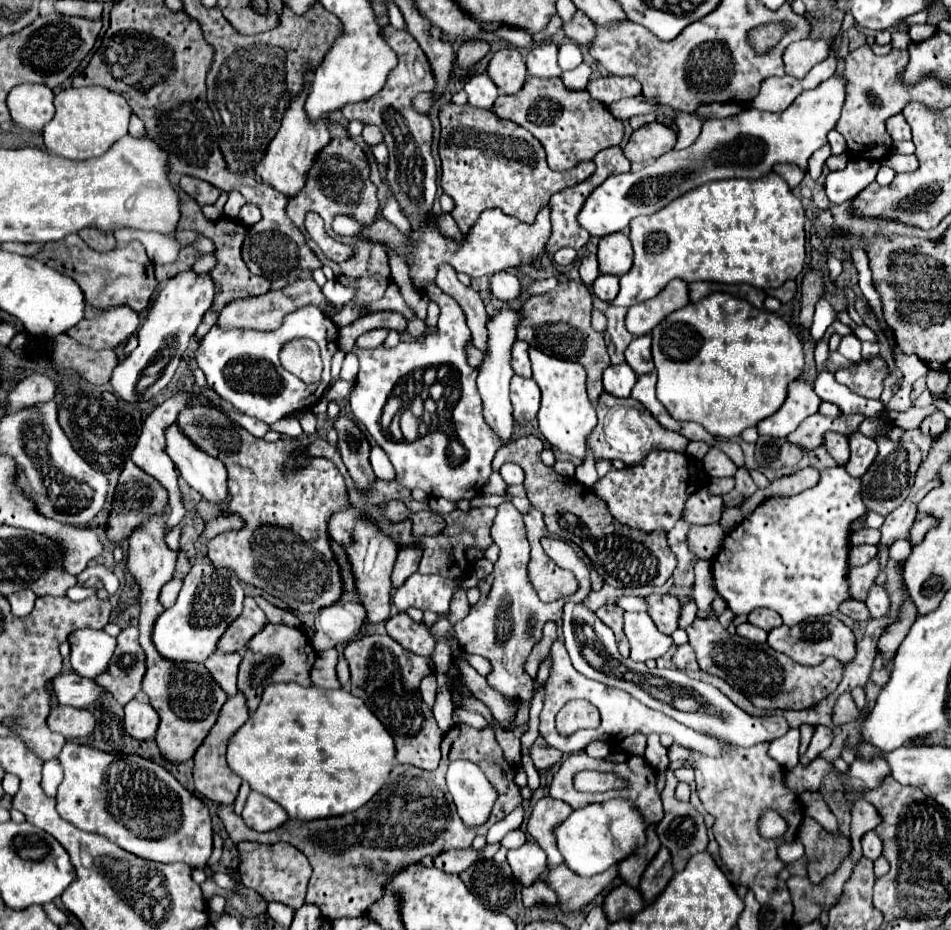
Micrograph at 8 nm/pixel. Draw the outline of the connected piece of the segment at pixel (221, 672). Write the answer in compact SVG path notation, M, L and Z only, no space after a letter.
M211 654L205 660L205 668L213 676L213 680L227 692L227 696L233 696L237 692L237 668L241 662L241 654Z

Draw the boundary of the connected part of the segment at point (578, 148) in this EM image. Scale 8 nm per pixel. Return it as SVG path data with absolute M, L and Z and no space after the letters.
M527 78L525 86L513 96L499 96L493 110L499 118L513 120L515 124L527 128L545 148L547 164L565 172L575 168L577 162L591 160L599 150L617 146L623 138L623 124L615 118L609 108L601 102L593 102L587 90L567 90L561 78Z

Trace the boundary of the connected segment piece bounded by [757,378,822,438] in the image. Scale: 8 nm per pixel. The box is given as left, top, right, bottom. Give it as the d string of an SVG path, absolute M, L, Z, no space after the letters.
M795 380L789 384L789 394L785 404L769 418L761 420L757 424L759 436L769 438L785 438L791 434L799 422L803 422L807 416L815 414L819 410L822 400L813 392L813 386L805 380Z

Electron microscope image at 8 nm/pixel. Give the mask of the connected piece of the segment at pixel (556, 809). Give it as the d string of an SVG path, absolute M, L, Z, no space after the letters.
M547 796L547 798L539 800L539 802L535 802L533 812L531 812L531 816L529 816L529 824L527 824L529 834L531 834L531 836L537 840L537 844L545 850L549 868L563 862L563 858L561 858L561 854L559 854L559 850L557 850L557 846L555 846L555 842L553 842L551 830L553 830L557 824L561 824L561 822L569 816L569 812L571 812L571 806L569 806L569 804Z

